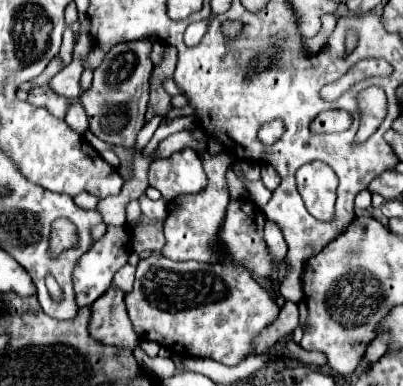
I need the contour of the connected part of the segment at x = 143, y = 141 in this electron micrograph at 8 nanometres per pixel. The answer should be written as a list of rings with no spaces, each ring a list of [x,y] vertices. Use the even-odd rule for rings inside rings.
[[[155,115],[155,117],[153,117],[153,119],[139,131],[139,137],[137,137],[137,143],[135,143],[135,145],[137,145],[137,151],[149,143],[149,139],[151,139],[151,135],[155,133],[155,129],[159,127],[161,119],[163,119],[161,115]]]

